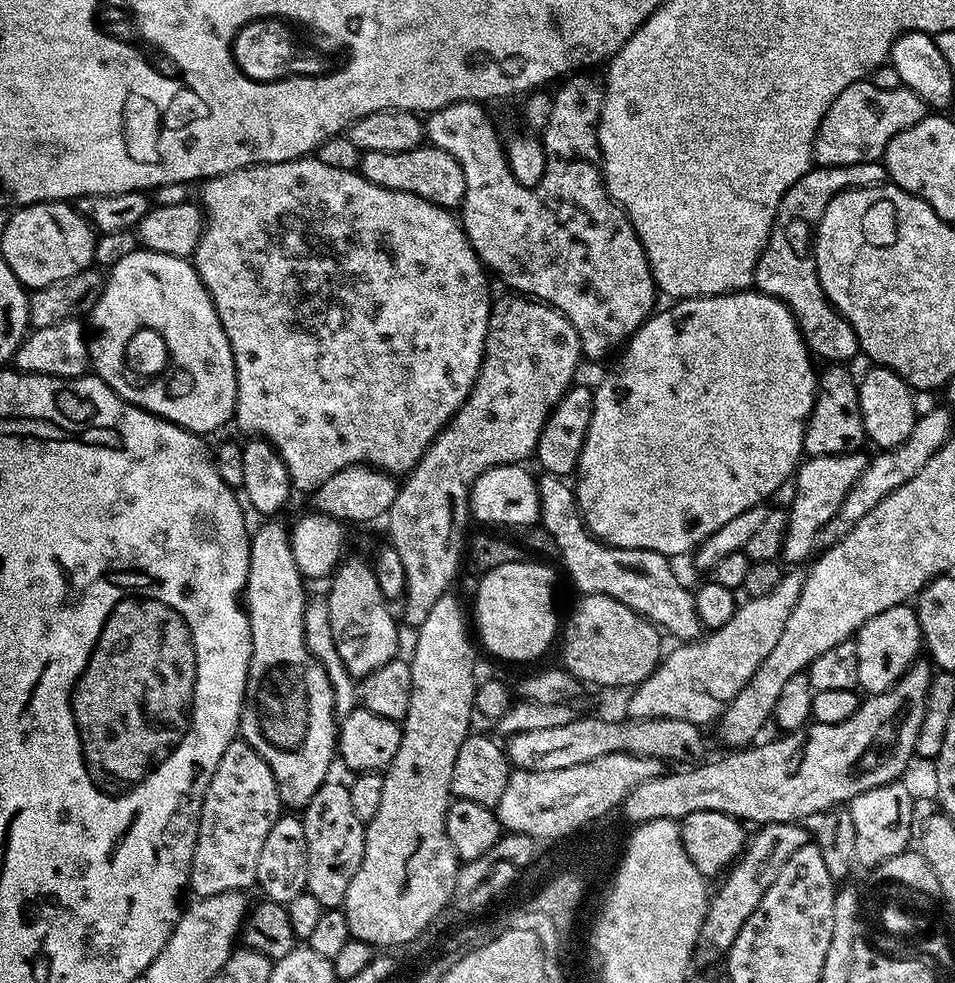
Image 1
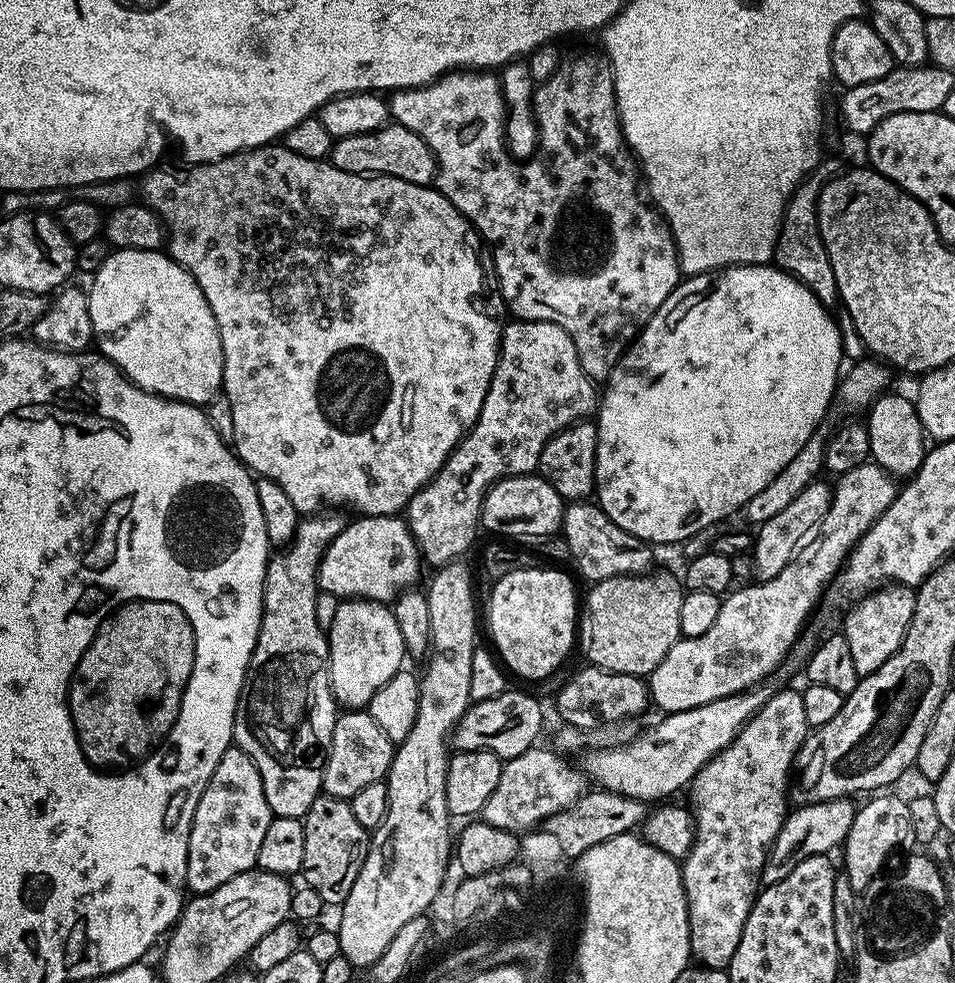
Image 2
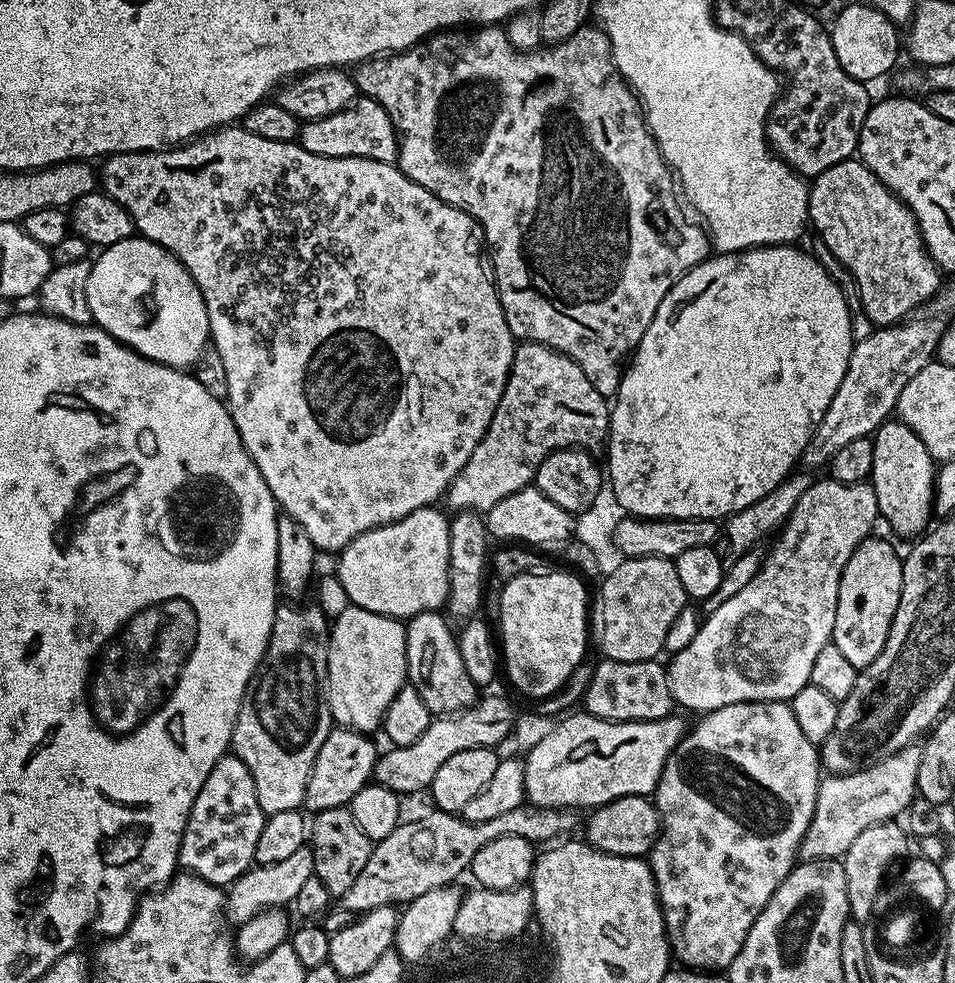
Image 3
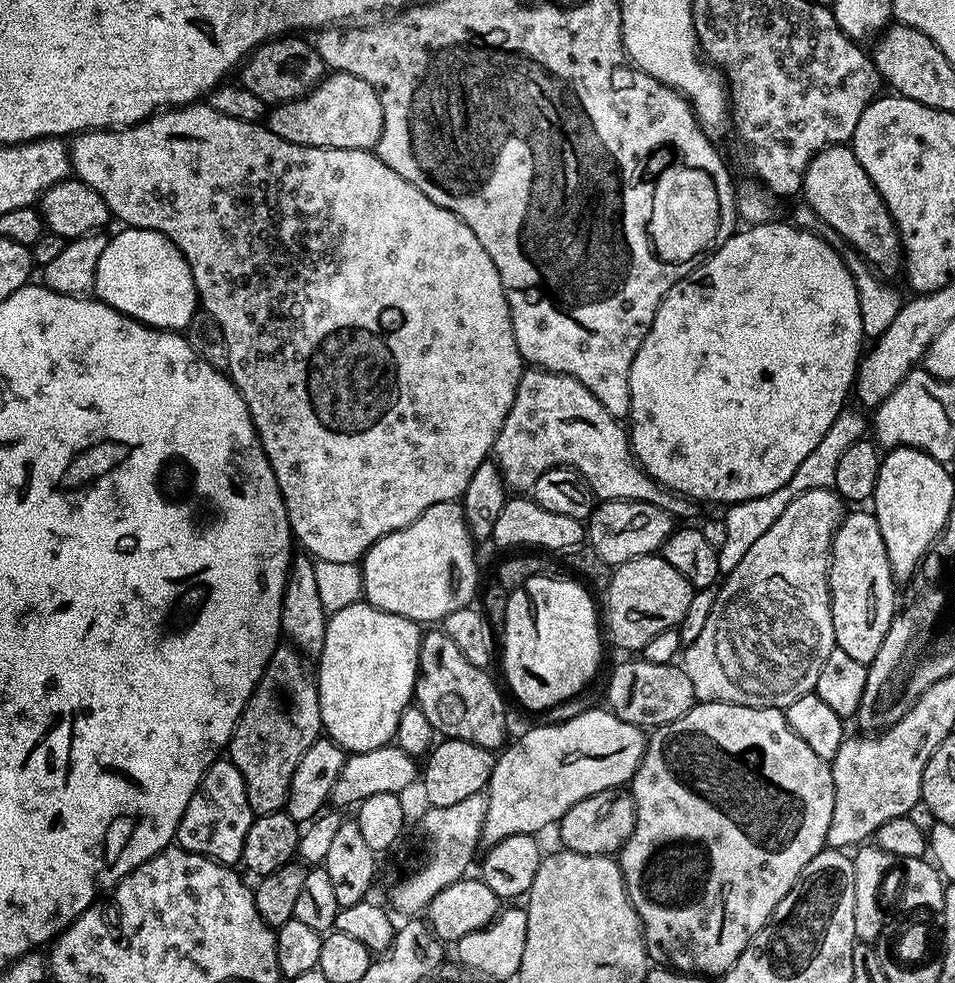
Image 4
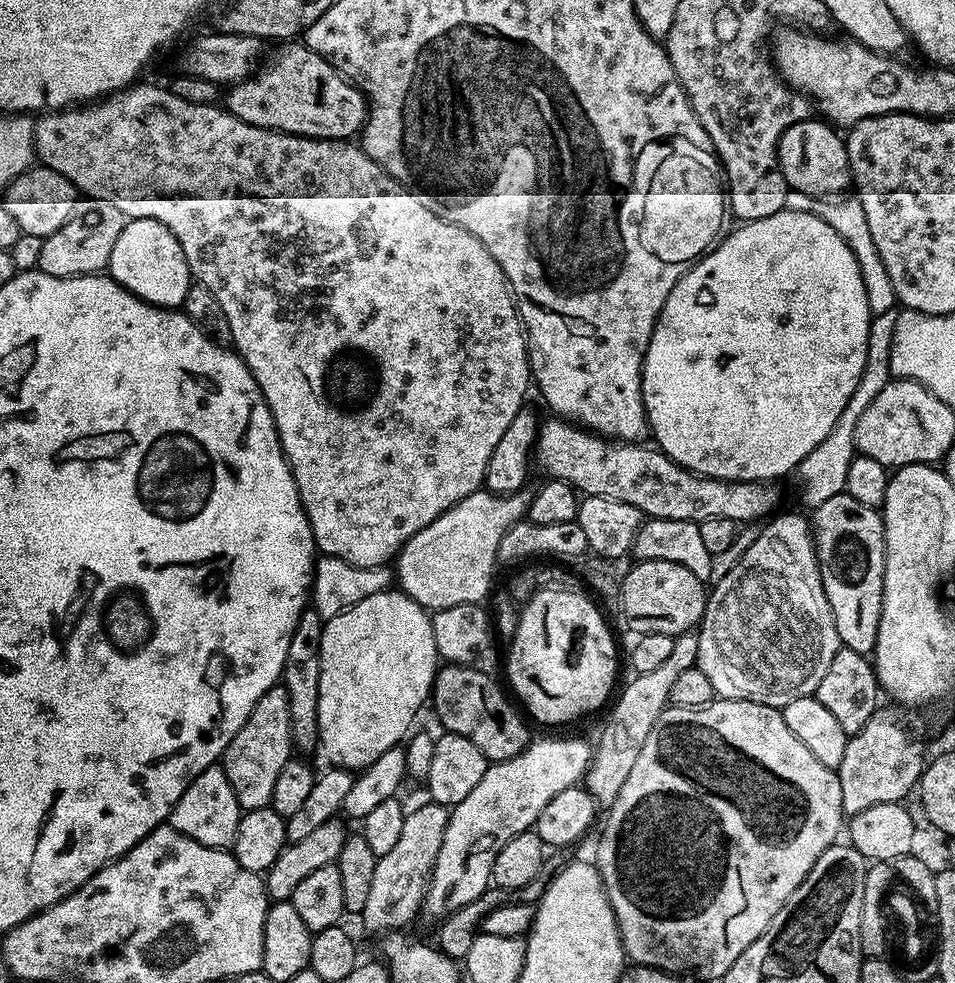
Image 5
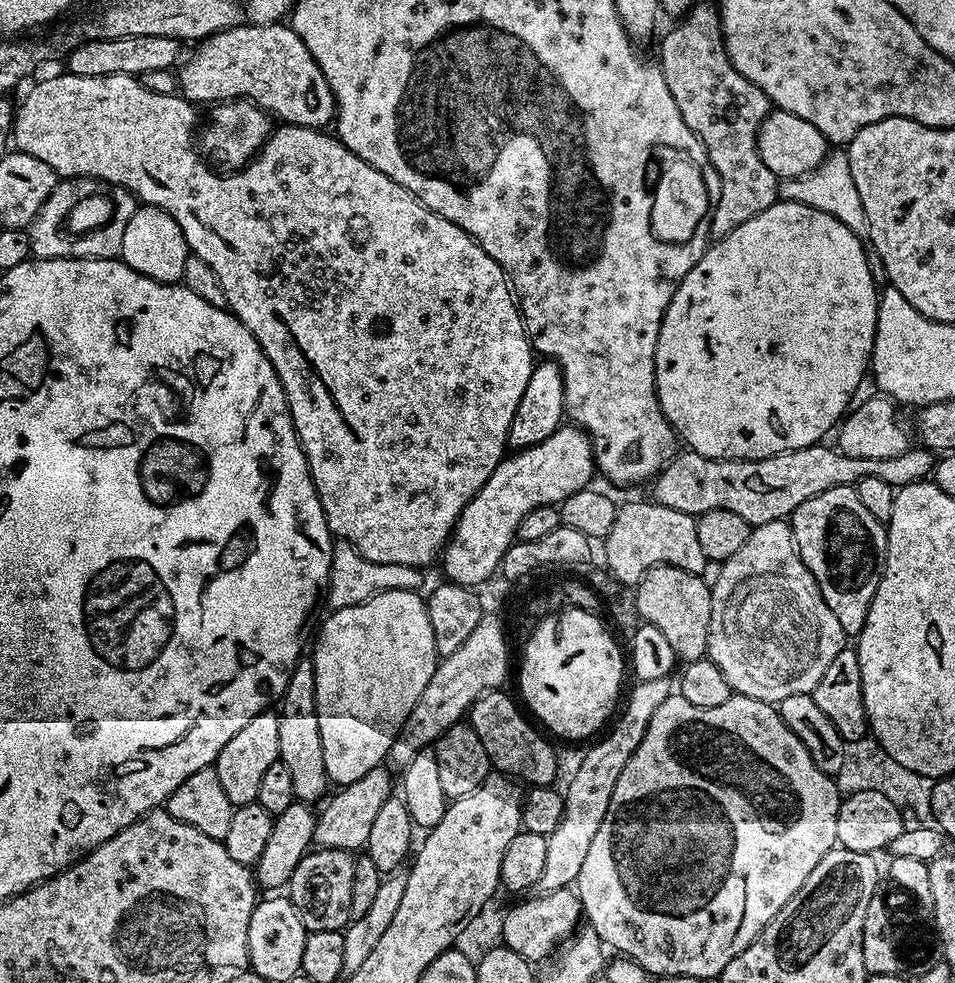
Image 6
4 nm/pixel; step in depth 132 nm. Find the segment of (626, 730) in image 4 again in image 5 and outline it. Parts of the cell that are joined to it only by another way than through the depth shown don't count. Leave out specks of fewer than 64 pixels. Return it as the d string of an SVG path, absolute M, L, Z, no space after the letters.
M533 739L514 758L489 763L482 782L448 813L442 850L438 850L428 893L424 896L423 915L433 922L445 920L482 895L492 884L498 850L510 838L529 831L554 794L562 794L562 790L575 788L583 781L593 751L593 745L584 740Z

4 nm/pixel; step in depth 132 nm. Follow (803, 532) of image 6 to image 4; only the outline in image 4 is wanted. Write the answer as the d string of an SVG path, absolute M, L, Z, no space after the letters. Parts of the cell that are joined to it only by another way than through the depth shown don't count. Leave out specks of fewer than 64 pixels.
M849 511L832 539L832 559L828 562L828 588L832 591L832 621L836 647L846 650L846 654L850 654L854 662L869 665L878 654L893 618L898 615L896 587L898 584L892 575L890 558L886 554L886 542L882 542L882 530L875 515L871 511Z

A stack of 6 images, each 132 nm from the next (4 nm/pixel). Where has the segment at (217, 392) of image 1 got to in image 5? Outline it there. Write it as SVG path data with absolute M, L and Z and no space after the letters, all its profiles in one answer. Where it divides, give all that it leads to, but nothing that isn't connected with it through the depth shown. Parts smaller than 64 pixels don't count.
M150 218L129 219L118 242L111 251L107 275L139 300L156 304L159 308L179 309L184 303L194 277L184 257L178 238L162 222Z

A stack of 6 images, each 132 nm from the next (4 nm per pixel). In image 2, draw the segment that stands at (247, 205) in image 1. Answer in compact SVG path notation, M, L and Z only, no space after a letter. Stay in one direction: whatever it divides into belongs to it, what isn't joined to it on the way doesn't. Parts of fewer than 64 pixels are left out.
M276 142L266 144L262 148L251 148L249 152L227 156L218 162L192 164L187 166L188 168L164 167L157 166L143 177L145 180L144 184L142 180L142 200L160 215L160 221L164 223L167 255L178 261L192 275L194 282L198 282L202 294L206 294L206 302L214 314L214 322L218 322L218 334L222 338L222 354L224 355L222 395L230 398L230 414L234 414L234 438L231 443L234 445L236 455L257 477L278 482L278 486L286 490L290 502L294 502L294 506L301 514L319 514L325 510L336 510L344 506L340 504L349 504L360 516L394 516L403 513L408 507L410 498L414 498L414 494L418 494L418 490L434 478L434 474L444 465L448 455L459 446L460 440L474 426L482 410L482 402L486 402L486 390L490 390L490 378L494 378L494 370L500 357L502 300L494 291L493 285L491 288L487 284L488 276L484 273L483 262L480 261L482 240L472 223L435 187L402 182L402 178L393 176L350 174L346 170L338 170L331 162L302 158L302 154L294 154L294 150Z

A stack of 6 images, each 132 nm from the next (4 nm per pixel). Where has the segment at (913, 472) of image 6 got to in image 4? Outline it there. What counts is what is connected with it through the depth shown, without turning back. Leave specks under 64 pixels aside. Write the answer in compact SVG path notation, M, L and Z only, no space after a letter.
M535 366L529 367L520 376L518 382L518 390L514 394L514 406L510 406L510 414L506 414L506 422L502 422L502 430L498 434L498 438L494 442L491 455L494 457L497 466L500 468L500 473L504 476L505 485L509 489L515 490L517 493L527 493L533 486L534 482L538 482L538 478L542 478L542 474L546 474L546 470L551 468L573 468L578 470L578 474L582 474L582 478L586 478L586 482L592 487L592 495L597 501L601 500L633 500L634 502L650 502L654 506L658 506L662 510L666 510L673 518L680 518L680 516L688 516L694 508L693 501L675 493L669 492L667 488L662 487L661 484L656 483L643 468L640 463L636 461L635 456L632 455L632 441L629 433L626 431L619 419L610 414L610 410L606 410L606 406L602 406L602 402L598 402L598 398L594 398L594 394L590 394L590 390L586 386L582 386L582 382L578 382L569 376L563 376L557 372L545 372L544 369Z

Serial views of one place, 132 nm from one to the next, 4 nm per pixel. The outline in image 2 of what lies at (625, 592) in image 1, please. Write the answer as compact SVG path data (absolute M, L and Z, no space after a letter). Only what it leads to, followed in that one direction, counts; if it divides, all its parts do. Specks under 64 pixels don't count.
M595 502L569 503L564 509L562 535L566 546L570 546L571 563L576 563L577 570L588 579L588 582L615 576L644 574L653 567L653 545L622 530L622 526L615 524Z

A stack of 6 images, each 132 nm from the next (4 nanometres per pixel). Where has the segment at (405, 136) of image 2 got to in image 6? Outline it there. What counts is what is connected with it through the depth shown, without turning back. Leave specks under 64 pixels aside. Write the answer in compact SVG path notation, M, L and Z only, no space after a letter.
M287 23L279 24L239 24L236 28L224 30L195 45L192 57L179 65L179 95L193 105L215 105L217 102L229 102L238 99L252 101L256 107L267 112L268 116L280 119L288 126L297 128L323 129L333 123L336 114L336 99L310 50L298 38L298 34Z

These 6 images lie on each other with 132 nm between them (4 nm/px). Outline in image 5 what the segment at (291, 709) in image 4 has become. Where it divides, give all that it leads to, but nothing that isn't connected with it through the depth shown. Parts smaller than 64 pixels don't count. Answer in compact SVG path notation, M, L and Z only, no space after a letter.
M282 686L266 690L254 706L250 718L234 734L230 746L224 751L222 767L230 786L234 786L234 798L238 798L244 812L258 810L271 805L274 794L274 782L282 771L282 766L293 759L294 745L290 730L290 698Z

